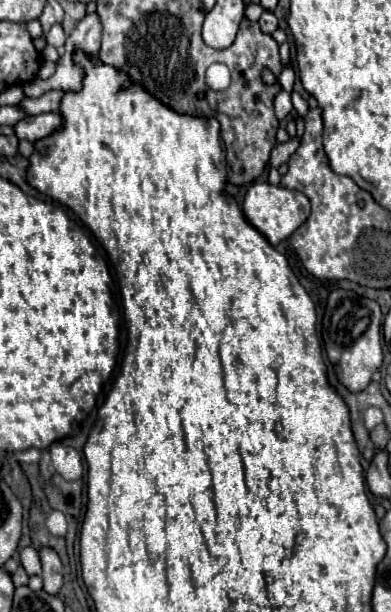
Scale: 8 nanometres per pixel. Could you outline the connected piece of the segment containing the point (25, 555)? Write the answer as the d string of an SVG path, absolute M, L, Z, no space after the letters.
M24 548L20 552L20 562L22 562L28 576L34 576L34 574L42 572L42 562L40 562L40 556L34 548Z

